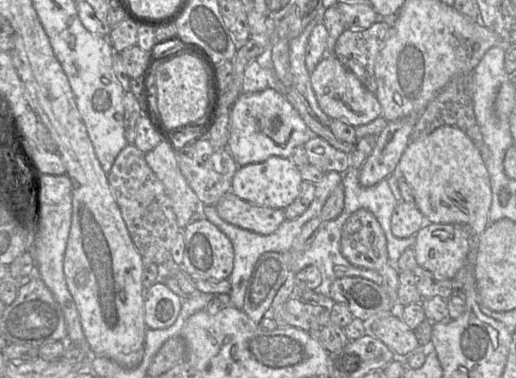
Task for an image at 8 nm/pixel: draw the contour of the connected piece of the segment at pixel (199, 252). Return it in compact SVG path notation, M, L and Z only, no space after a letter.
M208 219L190 222L183 230L184 255L181 270L202 279L227 280L234 267L229 238Z

